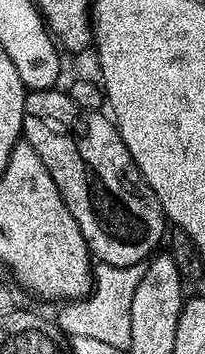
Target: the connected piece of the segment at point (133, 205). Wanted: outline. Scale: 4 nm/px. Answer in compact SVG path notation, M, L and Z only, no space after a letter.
M33 90L26 95L25 117L21 123L24 143L35 149L43 166L49 168L67 210L71 210L75 222L79 222L90 253L100 263L131 267L148 261L158 251L157 243L164 238L167 225L155 190L151 190L147 178L143 178L139 166L135 166L116 123L104 111L83 112L69 95L57 91Z

